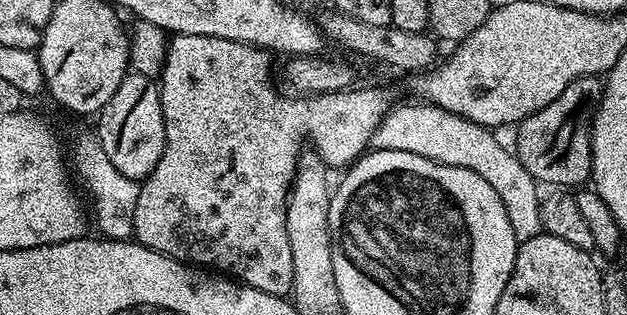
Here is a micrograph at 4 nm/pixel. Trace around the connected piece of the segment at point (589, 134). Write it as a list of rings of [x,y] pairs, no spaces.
[[[599,77],[577,79],[569,83],[569,87],[565,87],[553,103],[549,103],[549,107],[535,113],[535,123],[533,119],[529,119],[529,123],[519,122],[514,130],[513,152],[521,167],[525,167],[533,179],[545,163],[563,163],[565,157],[571,155],[571,143],[577,133],[585,137],[585,145],[593,145],[593,118],[603,100],[603,86],[604,82]]]

